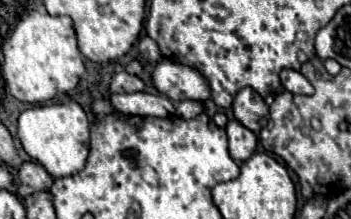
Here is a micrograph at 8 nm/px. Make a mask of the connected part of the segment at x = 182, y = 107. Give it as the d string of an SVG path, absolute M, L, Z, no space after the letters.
M180 101L180 103L176 103L176 111L184 119L194 119L206 111L206 105L202 101Z

